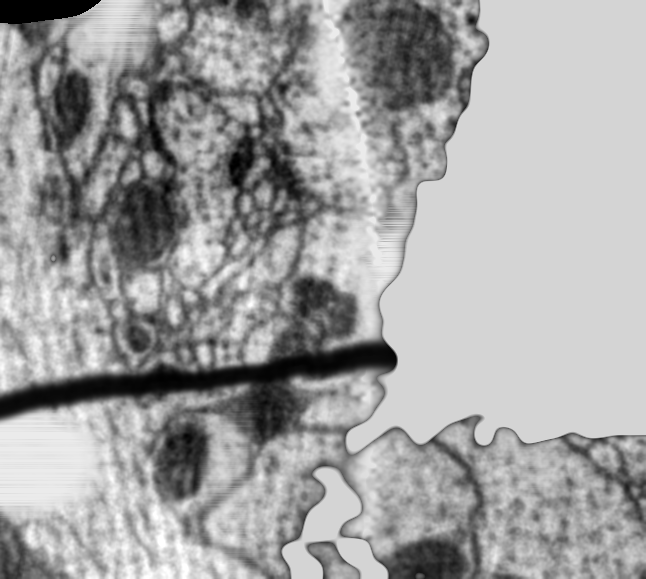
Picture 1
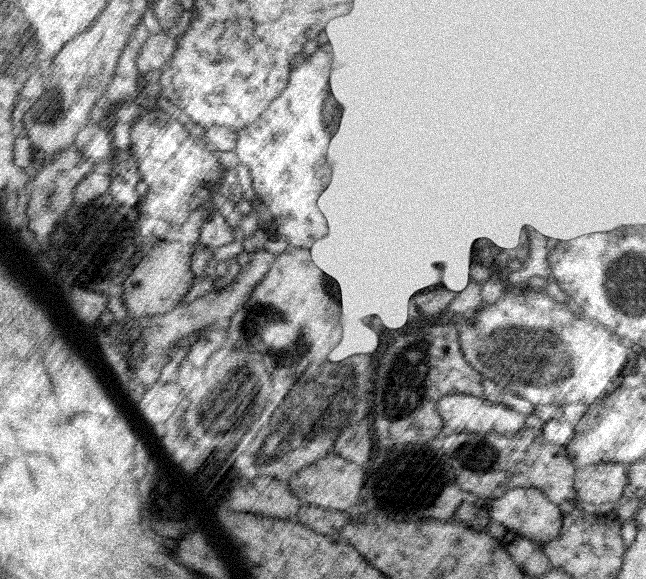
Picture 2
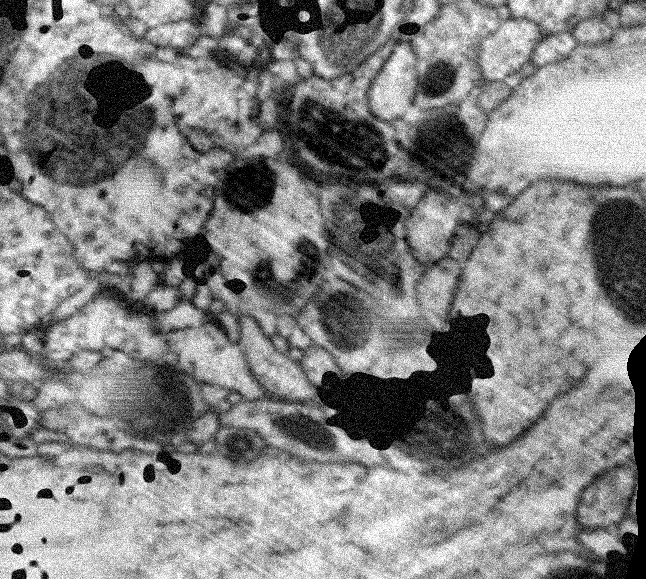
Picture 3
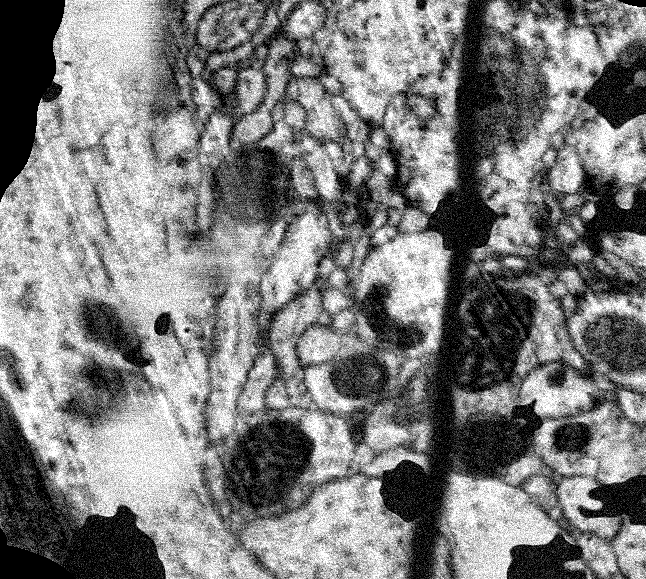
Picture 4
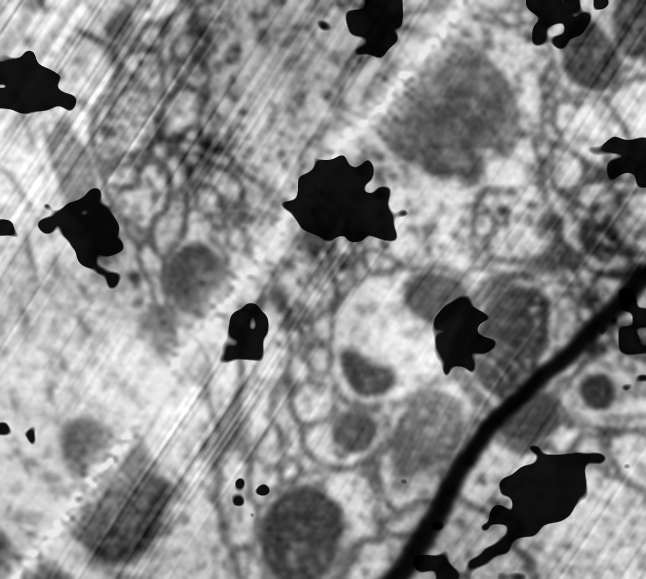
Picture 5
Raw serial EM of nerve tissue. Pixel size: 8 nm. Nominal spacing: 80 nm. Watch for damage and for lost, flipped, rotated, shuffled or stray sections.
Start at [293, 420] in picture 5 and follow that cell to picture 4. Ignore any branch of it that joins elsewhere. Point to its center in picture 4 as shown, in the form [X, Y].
[290, 323]

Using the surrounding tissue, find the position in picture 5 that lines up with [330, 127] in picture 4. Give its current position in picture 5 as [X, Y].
[245, 204]

